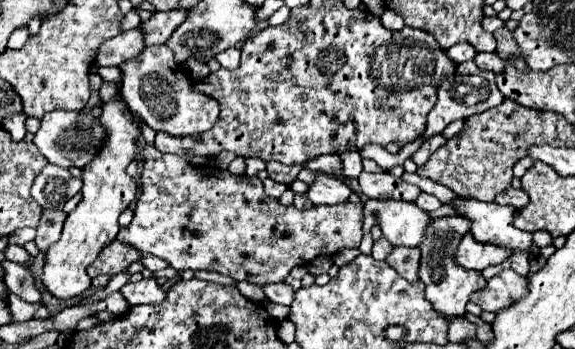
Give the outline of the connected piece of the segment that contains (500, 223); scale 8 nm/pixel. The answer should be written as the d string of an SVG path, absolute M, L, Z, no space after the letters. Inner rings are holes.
M455 196L451 206L459 216L471 222L469 232L477 242L507 246L513 252L529 252L529 248L533 246L533 236L513 226L513 218L517 212L513 206L501 206L497 202L481 202L461 196Z

